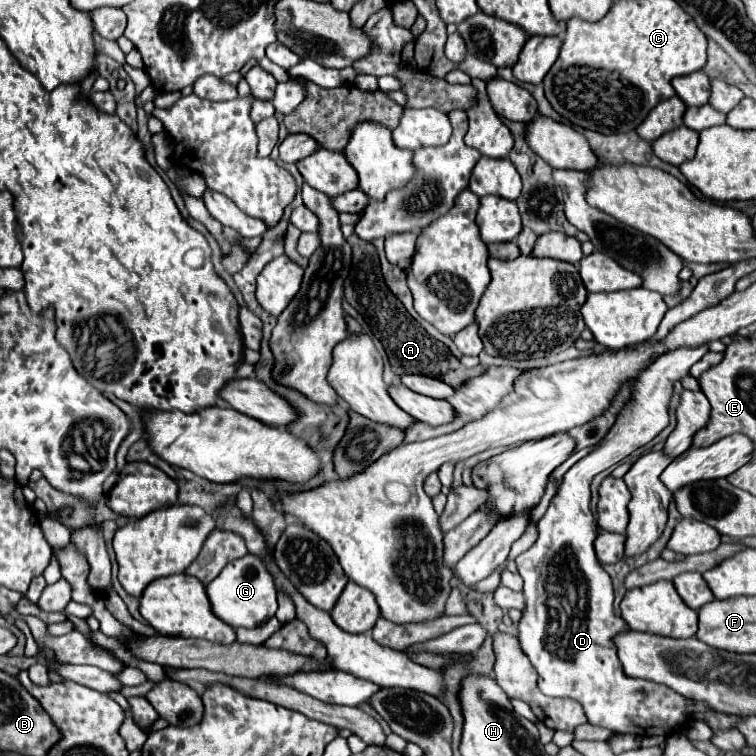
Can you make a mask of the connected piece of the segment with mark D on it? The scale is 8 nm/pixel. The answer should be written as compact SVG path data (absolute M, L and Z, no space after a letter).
M706 346L678 348L676 352L660 356L640 374L640 380L634 380L630 404L620 410L614 428L610 428L604 440L562 476L558 494L552 498L546 514L536 522L536 542L516 558L526 596L526 612L518 624L520 642L538 672L538 688L550 698L580 702L590 724L618 734L634 734L640 738L668 736L680 732L686 720L700 712L706 714L710 728L734 728L740 718L714 712L706 704L688 700L668 686L624 674L614 648L614 634L628 630L628 624L614 614L612 580L594 552L598 524L590 512L592 478L648 444L668 426L668 404L674 382L688 376L690 366L706 352Z

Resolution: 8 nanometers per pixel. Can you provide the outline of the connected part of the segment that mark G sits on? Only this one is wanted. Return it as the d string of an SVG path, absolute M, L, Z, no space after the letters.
M246 554L230 562L208 586L206 586L208 600L212 604L212 612L232 628L254 628L264 624L268 618L276 614L276 586L274 578L270 576L264 560L254 554Z

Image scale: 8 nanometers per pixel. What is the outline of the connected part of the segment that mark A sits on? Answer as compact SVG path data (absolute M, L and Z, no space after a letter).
M352 234L348 238L348 242L352 244L352 268L350 274L344 282L344 294L348 304L358 310L362 314L362 318L366 320L366 324L370 326L370 330L374 332L374 336L382 342L388 358L390 358L390 366L398 376L404 374L424 374L424 376L432 376L438 378L446 384L450 384L452 388L460 388L466 380L472 380L474 376L482 376L482 372L486 372L484 366L476 366L476 368L464 368L460 364L460 360L436 338L432 338L402 306L402 302L388 290L388 286L384 284L382 272L380 272L380 262L378 262L378 252L374 248L374 244L360 240L356 234Z

